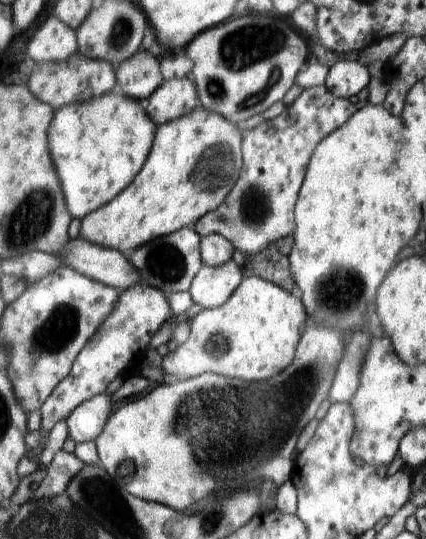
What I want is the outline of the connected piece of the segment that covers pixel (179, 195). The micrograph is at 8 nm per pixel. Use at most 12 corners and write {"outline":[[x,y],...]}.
{"outline":[[197,108],[80,236],[127,259],[219,208],[241,132]]}

